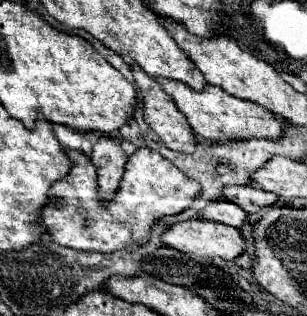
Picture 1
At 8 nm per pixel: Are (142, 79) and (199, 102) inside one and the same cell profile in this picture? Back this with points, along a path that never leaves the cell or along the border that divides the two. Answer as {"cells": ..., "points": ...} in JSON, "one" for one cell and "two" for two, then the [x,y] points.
{"cells":"two","points":[[156,80],[164,88],[164,91],[174,99],[178,109],[186,116],[190,127],[192,127],[195,136],[197,136]]}

